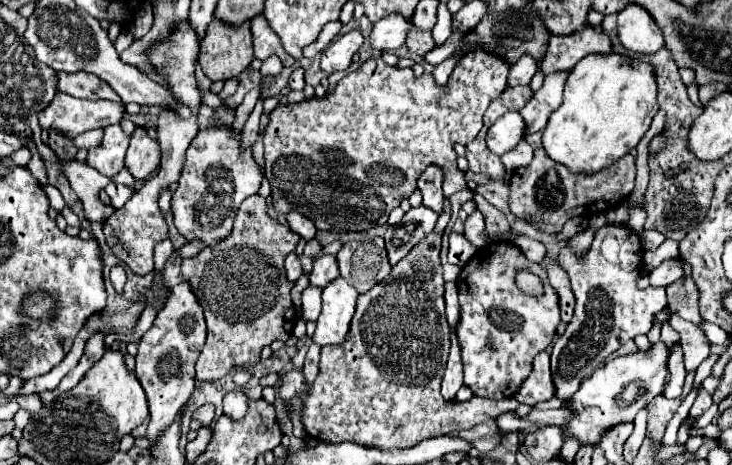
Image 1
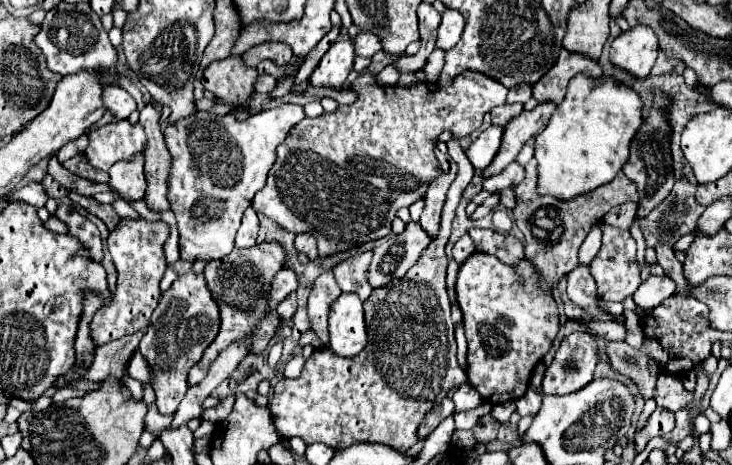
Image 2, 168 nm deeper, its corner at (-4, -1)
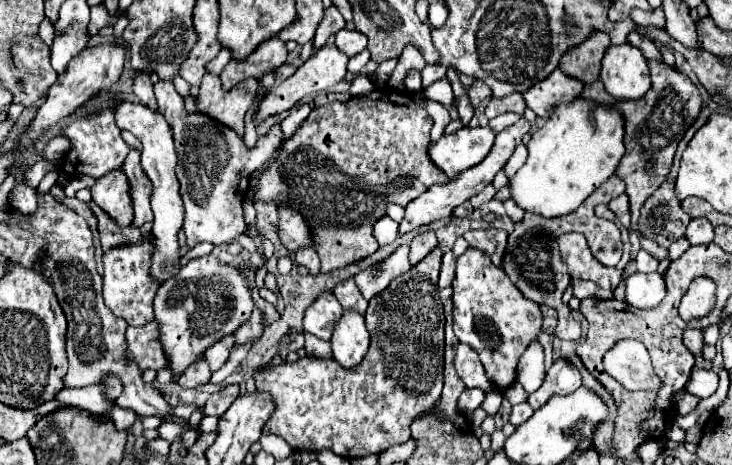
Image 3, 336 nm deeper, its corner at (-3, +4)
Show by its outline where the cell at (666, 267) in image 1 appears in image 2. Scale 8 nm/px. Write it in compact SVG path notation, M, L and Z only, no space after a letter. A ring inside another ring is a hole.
M649 276L633 294L633 300L643 310L653 310L675 292L675 284L667 276Z

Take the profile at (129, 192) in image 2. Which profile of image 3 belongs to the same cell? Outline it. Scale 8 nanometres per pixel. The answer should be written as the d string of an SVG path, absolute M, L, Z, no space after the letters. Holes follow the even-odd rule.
M114 169L112 173L106 173L96 181L96 185L90 189L92 201L102 207L110 217L116 219L118 225L130 225L132 221L132 199L128 181L124 177L122 169Z

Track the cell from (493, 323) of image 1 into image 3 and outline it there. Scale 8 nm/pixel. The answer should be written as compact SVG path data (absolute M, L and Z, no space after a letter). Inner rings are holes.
M468 249L464 255L458 257L456 261L456 277L452 283L454 289L454 333L460 339L460 343L470 345L486 371L486 377L490 379L490 383L494 385L494 389L510 389L516 381L516 367L518 361L522 357L522 353L526 351L526 347L538 339L540 331L542 331L542 309L540 305L536 305L534 301L528 301L520 289L516 289L516 285L512 285L512 281L508 281L508 275L504 273L502 267L492 265L492 261L488 261L488 257L484 257L484 253L480 253L478 249Z

